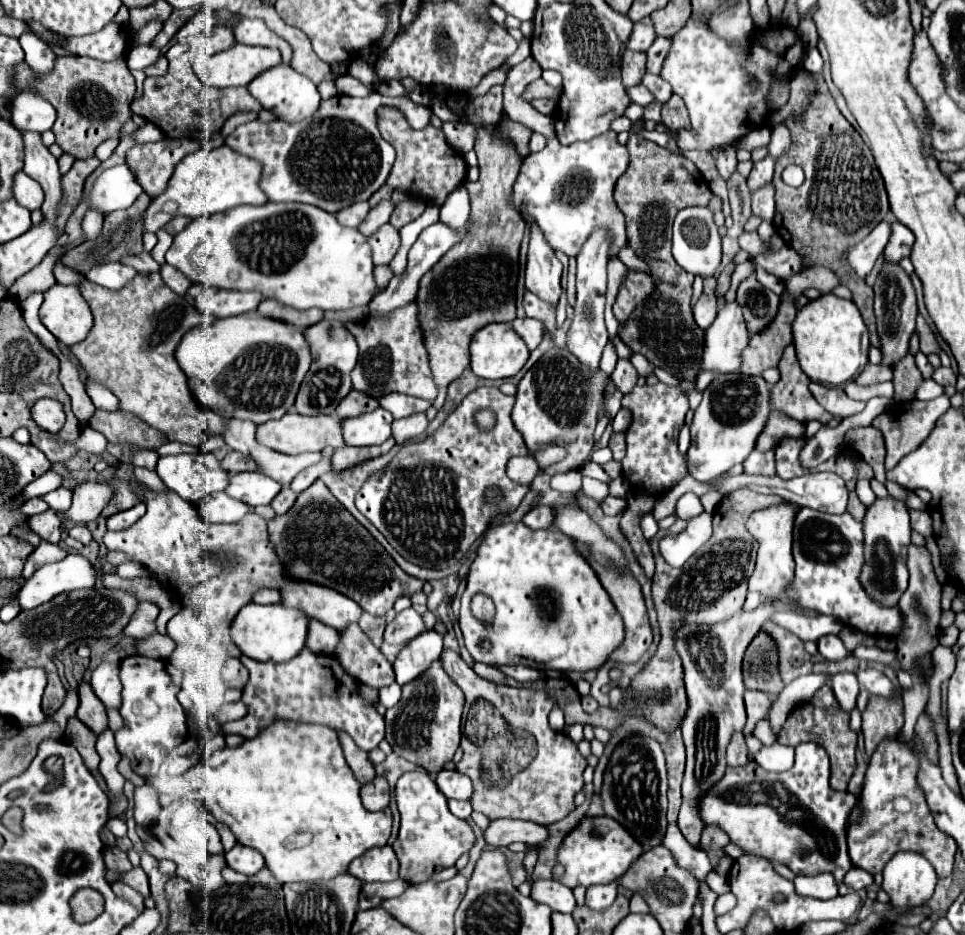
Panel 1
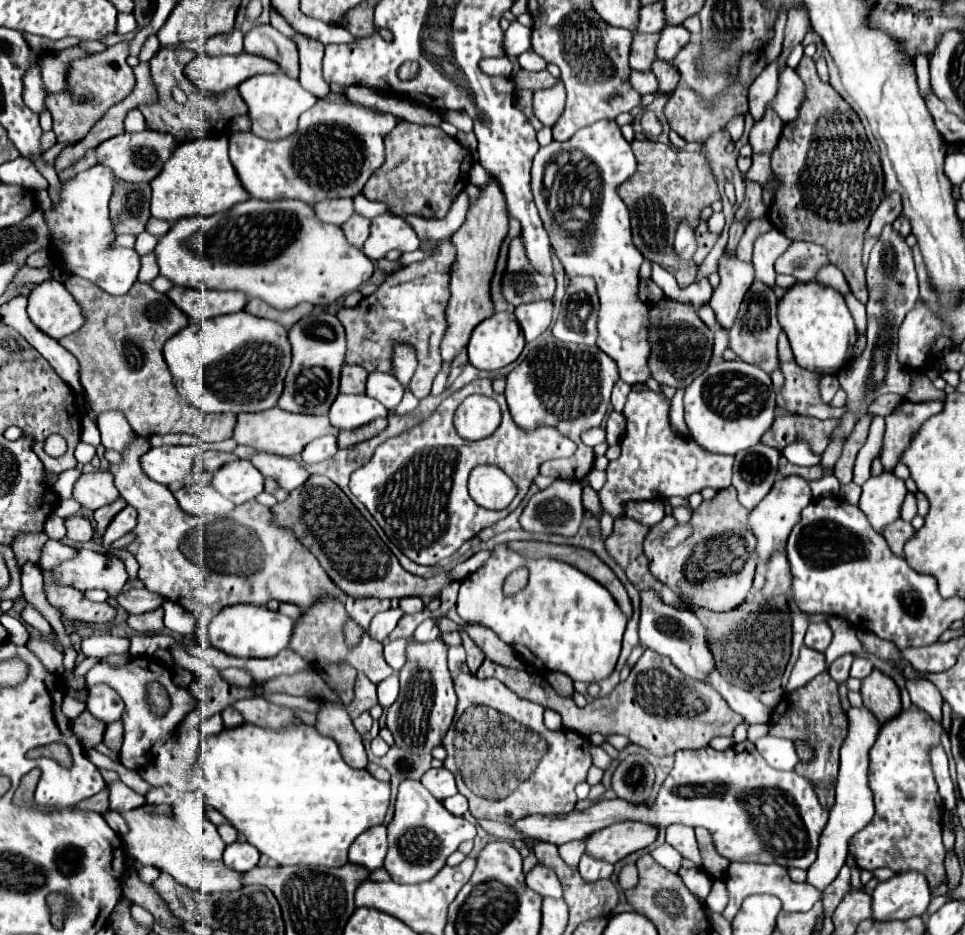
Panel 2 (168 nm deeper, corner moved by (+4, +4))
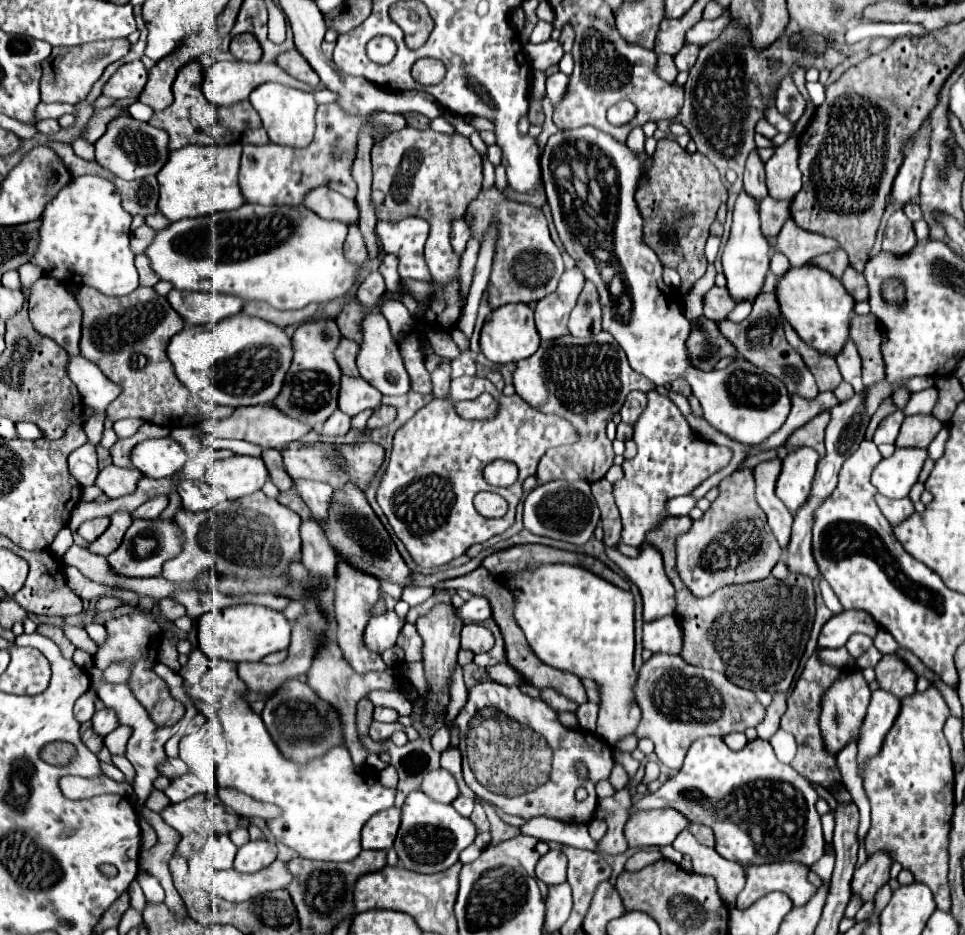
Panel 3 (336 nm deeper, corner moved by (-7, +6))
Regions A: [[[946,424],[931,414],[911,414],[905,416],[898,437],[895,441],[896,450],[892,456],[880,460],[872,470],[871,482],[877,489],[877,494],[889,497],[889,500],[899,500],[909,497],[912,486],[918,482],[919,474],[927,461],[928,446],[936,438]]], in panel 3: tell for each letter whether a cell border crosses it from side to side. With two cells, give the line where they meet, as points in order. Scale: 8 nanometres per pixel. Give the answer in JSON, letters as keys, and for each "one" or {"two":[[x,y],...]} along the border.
{"A":{"two":[[896,448],[915,447],[926,450]]}}

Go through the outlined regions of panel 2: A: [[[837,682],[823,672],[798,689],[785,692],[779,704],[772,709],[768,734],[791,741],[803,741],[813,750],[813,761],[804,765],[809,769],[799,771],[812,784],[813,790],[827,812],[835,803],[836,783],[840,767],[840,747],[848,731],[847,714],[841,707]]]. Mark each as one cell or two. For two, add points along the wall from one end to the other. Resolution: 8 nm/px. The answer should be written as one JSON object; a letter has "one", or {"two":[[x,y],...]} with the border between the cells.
{"A":"one"}

